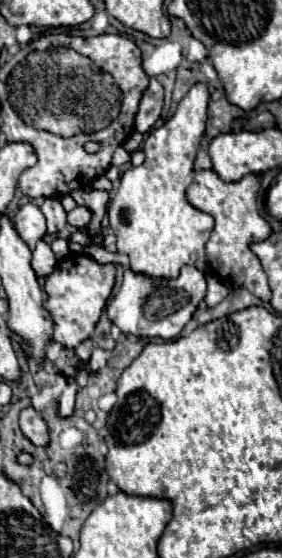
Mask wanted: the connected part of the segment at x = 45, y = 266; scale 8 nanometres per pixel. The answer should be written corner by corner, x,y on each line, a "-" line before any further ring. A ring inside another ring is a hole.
44,239
38,241
36,249
32,251
32,267
34,267
38,277
50,275
54,271
54,267
56,267
56,257
54,257
50,245

